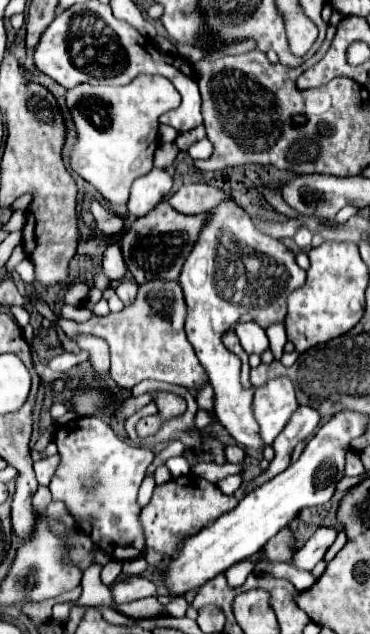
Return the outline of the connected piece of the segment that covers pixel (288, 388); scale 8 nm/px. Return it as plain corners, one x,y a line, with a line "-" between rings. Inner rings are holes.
275,378
255,388
253,412
261,426
261,438
265,444
273,444
297,408
295,386
289,382
289,378

